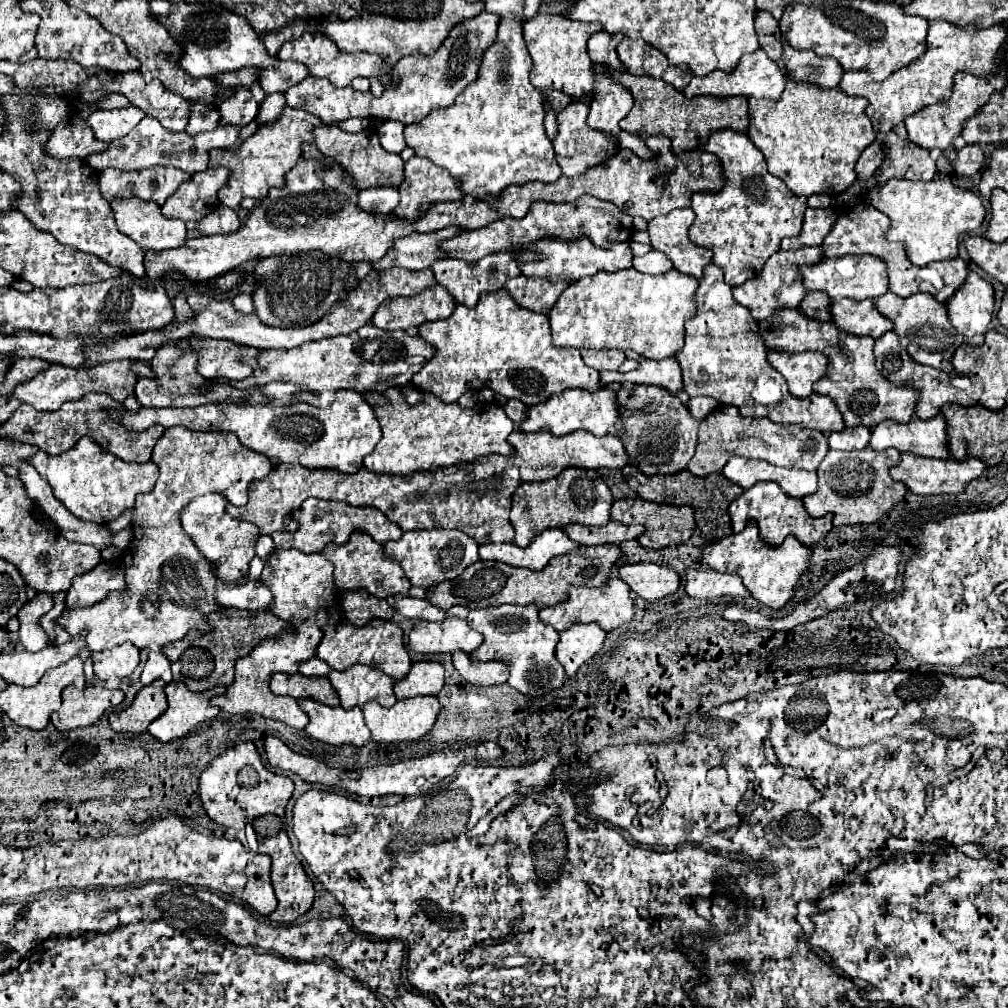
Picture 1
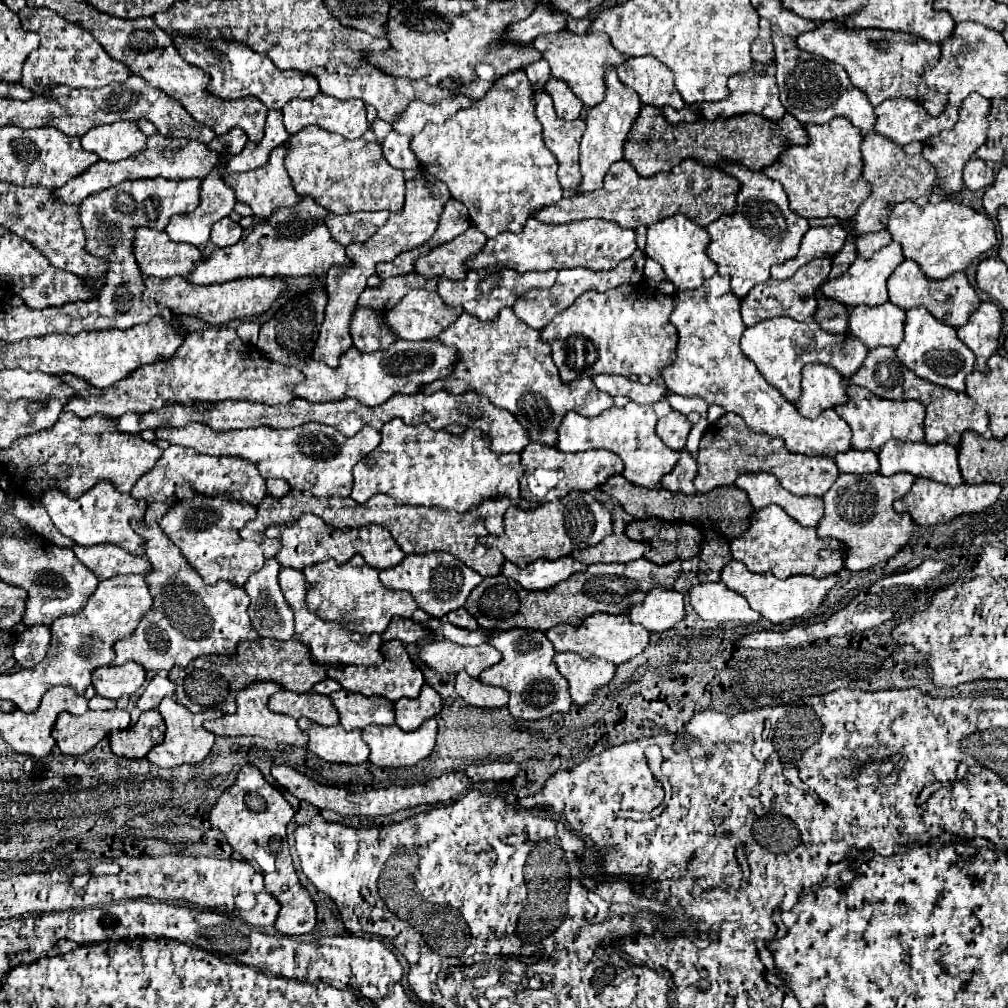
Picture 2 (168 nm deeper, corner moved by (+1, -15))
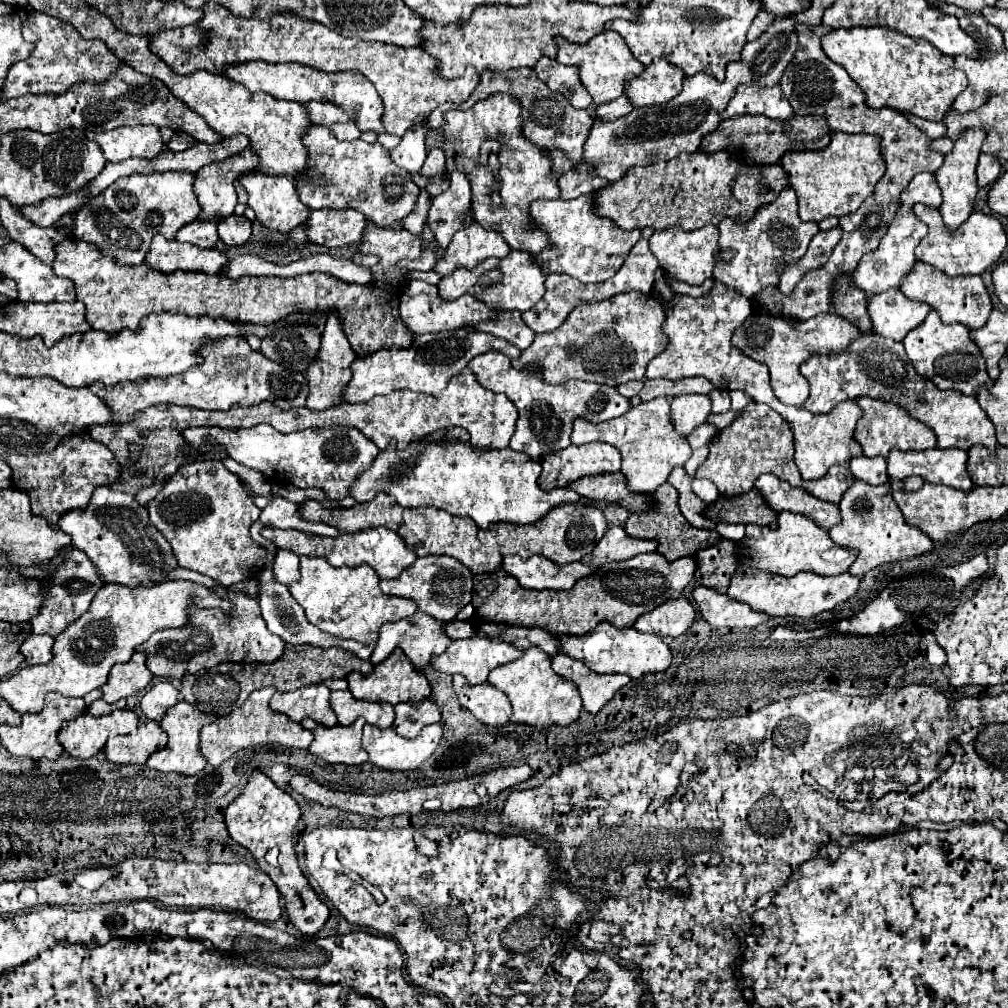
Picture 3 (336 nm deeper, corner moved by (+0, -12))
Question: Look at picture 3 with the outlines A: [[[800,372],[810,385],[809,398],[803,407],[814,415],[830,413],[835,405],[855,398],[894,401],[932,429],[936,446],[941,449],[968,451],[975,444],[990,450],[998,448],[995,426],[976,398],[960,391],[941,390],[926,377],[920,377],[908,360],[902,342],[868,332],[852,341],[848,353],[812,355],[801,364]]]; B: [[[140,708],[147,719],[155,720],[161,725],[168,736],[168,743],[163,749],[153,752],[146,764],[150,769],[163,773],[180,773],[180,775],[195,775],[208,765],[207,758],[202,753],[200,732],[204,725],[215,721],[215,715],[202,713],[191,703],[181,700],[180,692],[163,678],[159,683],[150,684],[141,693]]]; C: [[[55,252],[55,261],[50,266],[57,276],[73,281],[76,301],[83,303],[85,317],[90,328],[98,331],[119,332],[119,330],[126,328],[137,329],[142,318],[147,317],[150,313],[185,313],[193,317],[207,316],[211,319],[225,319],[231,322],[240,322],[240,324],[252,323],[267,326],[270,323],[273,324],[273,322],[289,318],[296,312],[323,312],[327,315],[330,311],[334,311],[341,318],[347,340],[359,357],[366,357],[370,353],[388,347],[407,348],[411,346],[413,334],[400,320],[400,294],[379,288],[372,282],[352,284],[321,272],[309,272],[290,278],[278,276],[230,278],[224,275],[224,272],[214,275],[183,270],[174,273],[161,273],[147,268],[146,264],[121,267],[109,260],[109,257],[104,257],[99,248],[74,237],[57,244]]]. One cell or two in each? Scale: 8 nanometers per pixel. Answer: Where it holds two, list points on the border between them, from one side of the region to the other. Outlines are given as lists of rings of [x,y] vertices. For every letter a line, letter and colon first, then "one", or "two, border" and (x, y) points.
A: one
B: two, border (180, 701), (173, 704), (158, 722)
C: one

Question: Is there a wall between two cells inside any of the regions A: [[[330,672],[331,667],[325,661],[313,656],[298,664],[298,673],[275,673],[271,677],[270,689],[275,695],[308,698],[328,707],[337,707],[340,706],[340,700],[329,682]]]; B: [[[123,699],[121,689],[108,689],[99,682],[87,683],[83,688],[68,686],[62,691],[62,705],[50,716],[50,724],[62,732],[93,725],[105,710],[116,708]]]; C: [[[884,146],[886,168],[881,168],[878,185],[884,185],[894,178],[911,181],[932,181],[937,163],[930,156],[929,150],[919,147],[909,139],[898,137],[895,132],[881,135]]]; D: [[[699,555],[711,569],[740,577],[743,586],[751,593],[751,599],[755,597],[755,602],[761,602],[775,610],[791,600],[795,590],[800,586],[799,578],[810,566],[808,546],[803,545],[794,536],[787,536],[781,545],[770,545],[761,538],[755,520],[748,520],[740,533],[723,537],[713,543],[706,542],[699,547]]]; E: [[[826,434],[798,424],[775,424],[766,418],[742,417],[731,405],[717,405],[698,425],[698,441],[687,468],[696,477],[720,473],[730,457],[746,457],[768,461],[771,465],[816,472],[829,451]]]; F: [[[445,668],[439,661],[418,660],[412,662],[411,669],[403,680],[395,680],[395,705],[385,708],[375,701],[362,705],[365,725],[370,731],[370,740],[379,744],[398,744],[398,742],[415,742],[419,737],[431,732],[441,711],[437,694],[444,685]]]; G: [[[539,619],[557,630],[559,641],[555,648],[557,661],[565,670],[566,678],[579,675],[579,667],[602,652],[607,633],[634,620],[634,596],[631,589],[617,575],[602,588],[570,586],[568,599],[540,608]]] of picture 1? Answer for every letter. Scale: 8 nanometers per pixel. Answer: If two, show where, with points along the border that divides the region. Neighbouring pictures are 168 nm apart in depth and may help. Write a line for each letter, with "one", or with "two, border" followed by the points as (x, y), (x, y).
A: two, border (298, 672), (306, 675), (327, 676)
B: one
C: one
D: one
E: one
F: two, border (435, 696), (433, 694), (419, 694), (397, 700)
G: two, border (558, 632), (573, 623), (593, 621), (606, 633)

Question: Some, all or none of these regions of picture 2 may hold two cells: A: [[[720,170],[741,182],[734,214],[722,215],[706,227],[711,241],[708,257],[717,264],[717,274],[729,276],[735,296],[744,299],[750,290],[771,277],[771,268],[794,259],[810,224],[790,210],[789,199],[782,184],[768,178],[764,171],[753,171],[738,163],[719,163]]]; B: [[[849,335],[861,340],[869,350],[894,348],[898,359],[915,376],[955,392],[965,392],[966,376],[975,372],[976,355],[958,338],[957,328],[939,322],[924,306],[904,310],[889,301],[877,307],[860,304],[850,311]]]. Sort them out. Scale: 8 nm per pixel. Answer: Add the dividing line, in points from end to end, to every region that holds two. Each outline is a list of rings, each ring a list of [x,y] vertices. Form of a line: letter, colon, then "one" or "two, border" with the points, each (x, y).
A: one
B: two, border (907, 310), (905, 312), (903, 338), (895, 349)

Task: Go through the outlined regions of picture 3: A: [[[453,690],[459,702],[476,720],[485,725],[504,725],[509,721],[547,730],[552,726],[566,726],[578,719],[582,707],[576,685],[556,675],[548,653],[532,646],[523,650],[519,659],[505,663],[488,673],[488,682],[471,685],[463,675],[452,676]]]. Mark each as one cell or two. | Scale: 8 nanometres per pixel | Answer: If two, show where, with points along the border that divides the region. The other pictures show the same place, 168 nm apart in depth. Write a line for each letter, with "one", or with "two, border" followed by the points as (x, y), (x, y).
A: two, border (487, 682), (498, 688), (508, 699), (511, 705), (510, 720)

